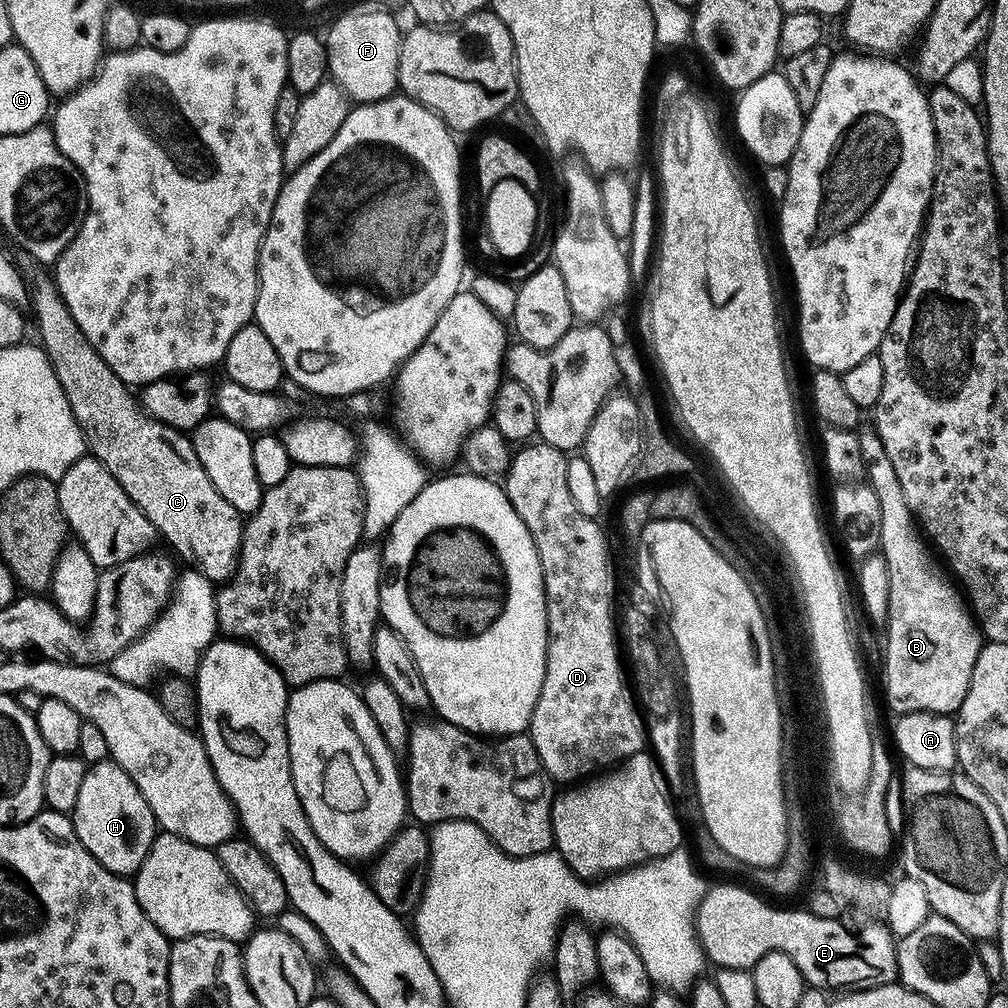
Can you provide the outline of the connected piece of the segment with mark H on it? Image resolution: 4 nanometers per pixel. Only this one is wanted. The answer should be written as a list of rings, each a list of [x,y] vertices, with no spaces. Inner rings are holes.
[[[111,758],[89,767],[82,778],[78,806],[70,815],[82,846],[86,846],[86,850],[115,876],[128,878],[137,872],[158,835],[156,816],[146,798],[139,792],[130,774]]]

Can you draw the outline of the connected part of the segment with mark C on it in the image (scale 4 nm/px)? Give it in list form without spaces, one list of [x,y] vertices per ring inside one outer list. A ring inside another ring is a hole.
[[[40,276],[30,284],[30,309],[36,315],[36,328],[40,331],[39,343],[52,364],[54,374],[65,391],[70,410],[77,420],[79,435],[87,445],[87,451],[96,457],[110,474],[126,490],[126,494],[146,514],[146,518],[155,526],[159,539],[165,540],[177,557],[185,560],[185,565],[202,573],[207,580],[223,582],[236,571],[236,559],[240,557],[240,539],[244,533],[242,513],[234,510],[218,490],[214,490],[214,482],[210,482],[210,474],[202,470],[202,462],[198,462],[198,454],[194,450],[191,439],[181,429],[166,426],[166,422],[158,422],[150,413],[145,412],[141,401],[132,397],[133,389],[106,366],[102,354],[90,346],[86,334],[74,322],[66,302],[60,297],[55,283]]]

